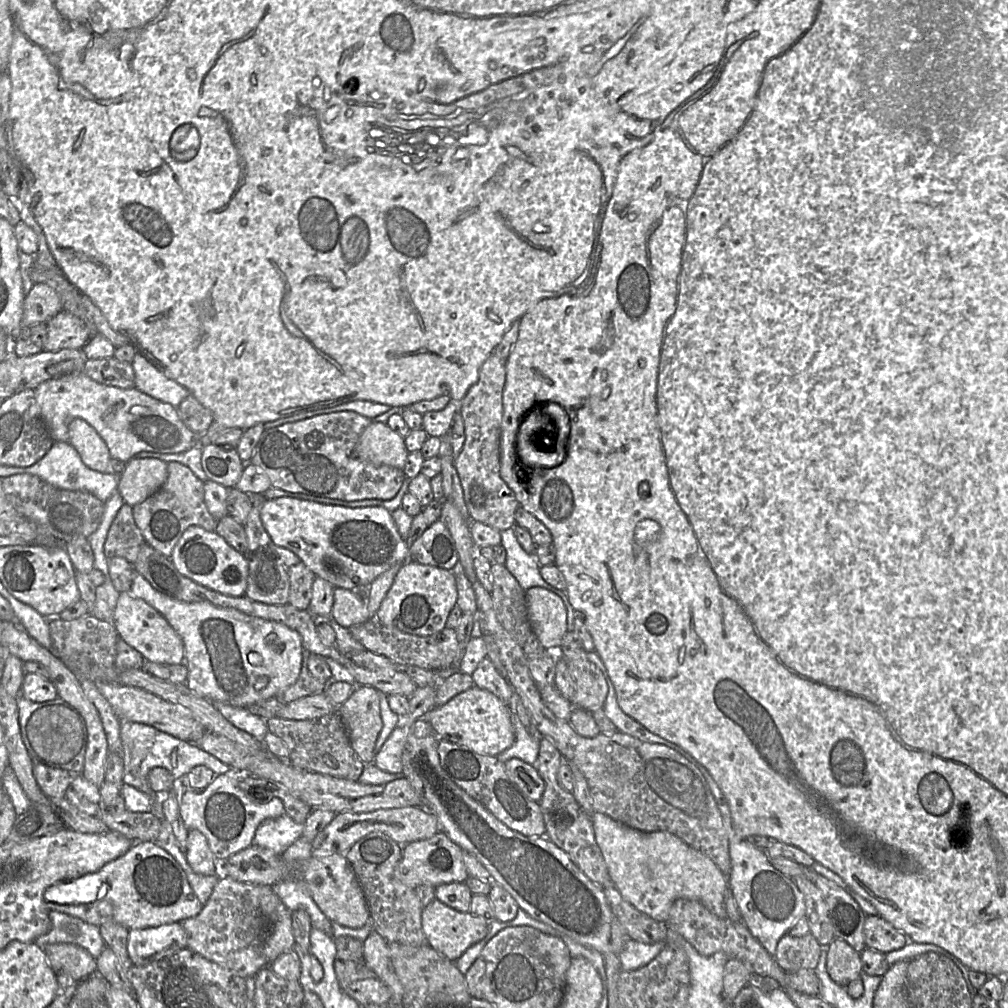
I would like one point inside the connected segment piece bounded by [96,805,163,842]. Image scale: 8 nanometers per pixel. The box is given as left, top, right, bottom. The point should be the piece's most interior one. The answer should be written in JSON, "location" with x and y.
{"location":[137,826]}

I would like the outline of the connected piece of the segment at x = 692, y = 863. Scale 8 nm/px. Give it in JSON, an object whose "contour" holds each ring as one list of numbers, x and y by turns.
{"contour":[[599,812,593,813,592,822,595,839,604,857,612,884,637,910,658,922,666,923,673,903,684,898,700,902,719,918,727,917,724,895,728,888,728,878,709,857,665,831,643,832]]}

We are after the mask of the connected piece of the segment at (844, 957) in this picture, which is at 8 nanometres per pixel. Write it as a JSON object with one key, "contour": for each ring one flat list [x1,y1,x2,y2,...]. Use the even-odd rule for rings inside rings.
{"contour":[[835,938,828,946,827,972,835,983,847,987,853,980,861,978,860,953,845,941]]}

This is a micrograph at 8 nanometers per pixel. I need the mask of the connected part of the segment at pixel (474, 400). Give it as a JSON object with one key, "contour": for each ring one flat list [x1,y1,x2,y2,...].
{"contour":[[492,352,482,364,477,382,468,389,460,402,460,413,464,421,465,442,460,453,455,456,455,467,462,485,470,522,481,522,498,531,507,530,516,525,515,513,520,506,515,494,500,475,500,437,505,381,506,359]]}

